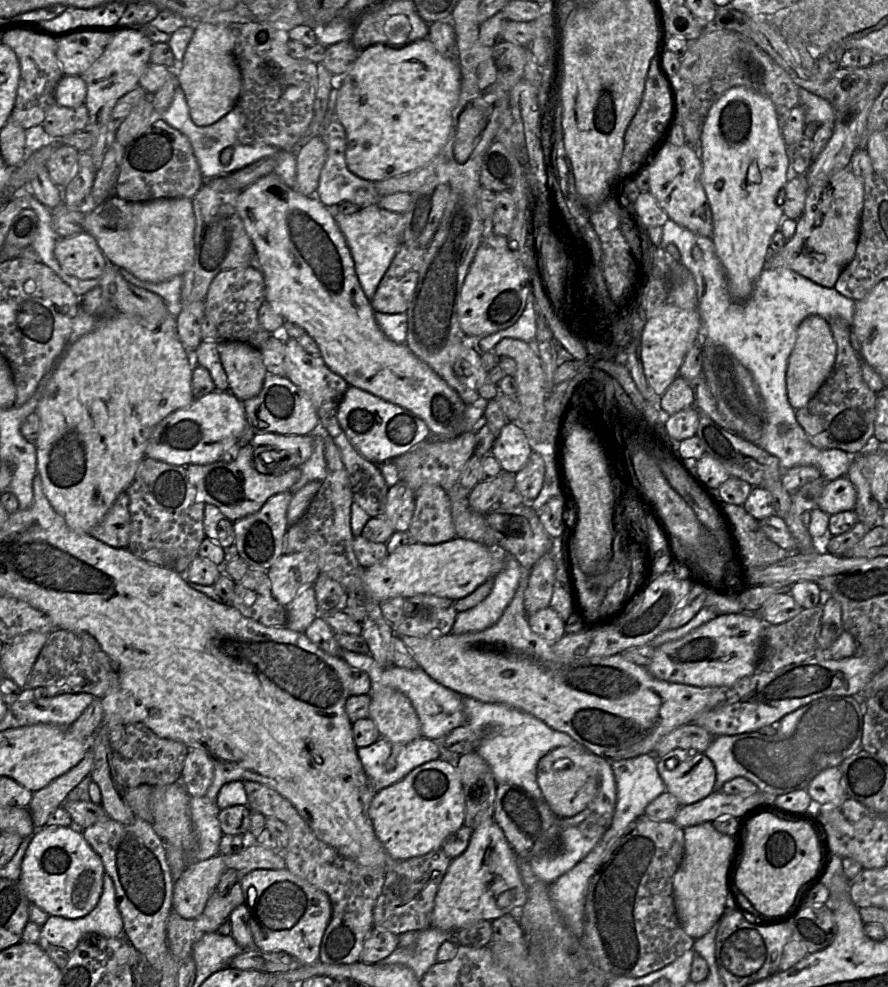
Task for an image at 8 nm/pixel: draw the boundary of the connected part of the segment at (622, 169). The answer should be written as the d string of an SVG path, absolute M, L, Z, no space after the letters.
M655 58L651 60L647 78L645 81L645 88L640 102L640 106L630 121L625 135L624 147L619 162L618 174L627 173L641 162L645 153L654 144L662 132L671 110L671 96L668 86L662 78L658 64Z

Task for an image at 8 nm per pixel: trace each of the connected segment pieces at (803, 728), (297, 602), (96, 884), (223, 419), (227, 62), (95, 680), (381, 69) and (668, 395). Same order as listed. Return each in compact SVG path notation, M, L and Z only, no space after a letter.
M829 696L819 698L773 723L772 727L777 730L774 735L768 736L755 731L716 736L704 752L716 769L714 791L721 791L727 781L736 777L748 779L759 791L773 796L805 790L821 771L838 767L846 758L862 749L863 715L863 701L855 699L855 696Z
M314 584L306 586L286 605L286 627L292 631L304 633L310 624L318 617Z
M77 827L37 829L21 864L21 883L31 904L50 916L82 918L92 912L103 892L105 868Z
M215 390L194 400L187 407L174 411L156 424L147 442L145 457L177 466L210 464L220 460L224 451L233 444L239 443L242 446L242 436L249 425L243 402L229 392Z
M193 24L194 34L177 71L178 87L186 96L192 121L198 126L208 126L234 109L242 89L242 76L233 54L234 39L228 25Z
M55 629L48 634L25 688L46 687L43 691L43 696L46 697L65 693L89 693L102 700L115 686L115 677L117 677L115 664L91 635Z
M429 38L403 48L370 46L360 51L353 67L337 79L333 118L345 129L345 161L356 176L376 182L410 173L429 163L445 145L460 96L461 71L457 60L442 56Z
M678 375L666 392L657 399L657 405L664 416L693 407L695 405L693 383Z

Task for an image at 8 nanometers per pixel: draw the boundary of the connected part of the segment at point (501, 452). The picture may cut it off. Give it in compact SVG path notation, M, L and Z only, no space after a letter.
M507 422L495 438L491 454L499 461L504 472L516 474L528 462L532 449L525 431L514 422Z

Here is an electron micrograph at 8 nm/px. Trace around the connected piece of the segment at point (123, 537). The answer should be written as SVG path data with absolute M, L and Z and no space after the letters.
M121 493L103 518L90 530L94 538L114 548L127 548L130 536L129 497Z

